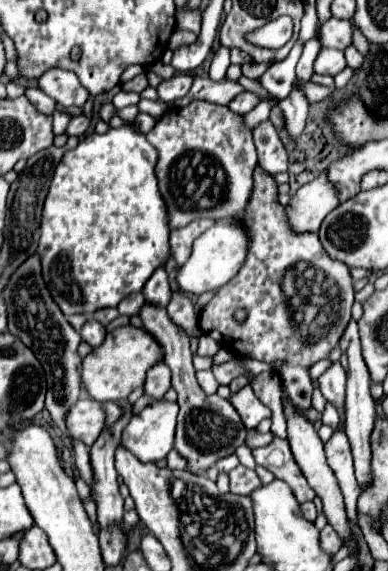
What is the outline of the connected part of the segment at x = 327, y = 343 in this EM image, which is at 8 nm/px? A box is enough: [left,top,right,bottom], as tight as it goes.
[200,166,354,410]

